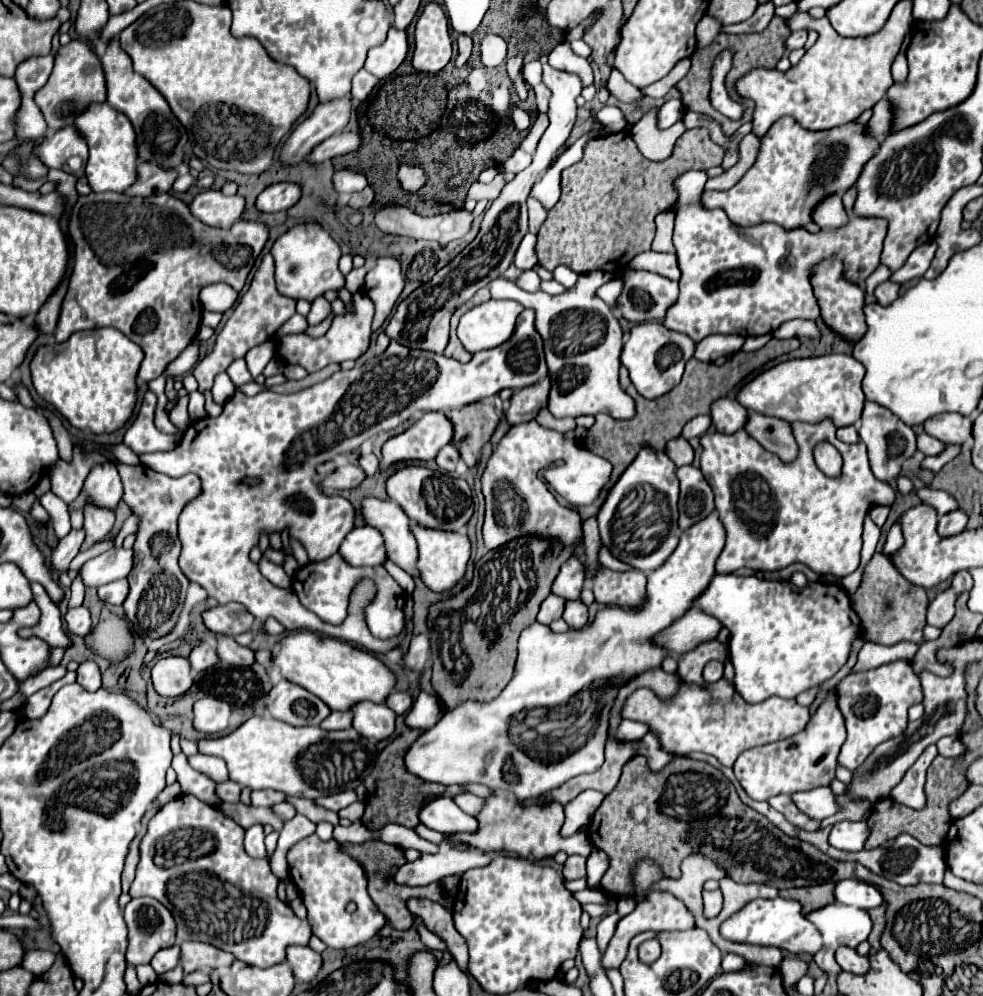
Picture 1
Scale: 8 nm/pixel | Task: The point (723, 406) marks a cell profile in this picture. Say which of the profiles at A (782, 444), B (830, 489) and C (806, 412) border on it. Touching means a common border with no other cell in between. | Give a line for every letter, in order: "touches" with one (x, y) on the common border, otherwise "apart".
A: touches (747, 420)
B: touches (727, 434)
C: touches (742, 405)

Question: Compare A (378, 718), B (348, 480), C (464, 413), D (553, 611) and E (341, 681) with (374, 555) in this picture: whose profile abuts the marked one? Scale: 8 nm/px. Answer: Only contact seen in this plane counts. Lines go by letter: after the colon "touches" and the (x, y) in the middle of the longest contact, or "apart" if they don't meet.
A: apart
B: apart
C: apart
D: apart
E: apart

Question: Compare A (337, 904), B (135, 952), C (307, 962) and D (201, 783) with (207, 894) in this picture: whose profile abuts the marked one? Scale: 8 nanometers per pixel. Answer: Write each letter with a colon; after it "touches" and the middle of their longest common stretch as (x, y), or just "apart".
A: touches (310, 926)
B: touches (166, 908)
C: touches (291, 946)
D: touches (200, 799)

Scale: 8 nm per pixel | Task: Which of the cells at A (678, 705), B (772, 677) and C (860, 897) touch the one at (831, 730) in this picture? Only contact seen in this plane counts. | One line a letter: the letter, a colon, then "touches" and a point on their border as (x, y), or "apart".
A: touches (771, 742)
B: apart
C: apart

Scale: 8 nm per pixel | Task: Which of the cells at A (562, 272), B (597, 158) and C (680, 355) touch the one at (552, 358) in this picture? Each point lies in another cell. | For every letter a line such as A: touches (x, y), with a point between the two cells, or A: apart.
A: touches (575, 282)
B: touches (598, 270)
C: touches (621, 353)

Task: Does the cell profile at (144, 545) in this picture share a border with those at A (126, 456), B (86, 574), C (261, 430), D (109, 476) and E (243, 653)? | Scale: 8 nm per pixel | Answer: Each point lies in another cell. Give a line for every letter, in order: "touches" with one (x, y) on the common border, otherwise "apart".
A: touches (125, 463)
B: touches (133, 558)
C: touches (182, 509)
D: touches (120, 480)
E: apart

